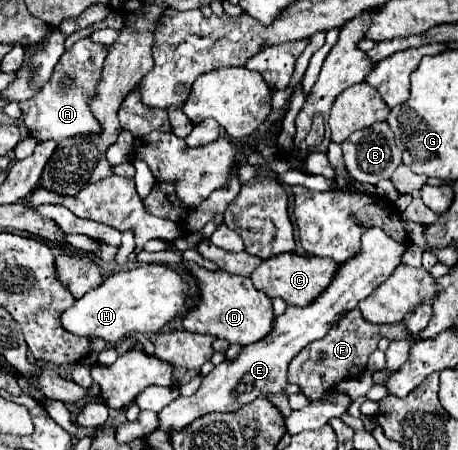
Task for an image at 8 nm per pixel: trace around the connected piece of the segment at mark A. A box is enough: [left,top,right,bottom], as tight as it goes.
[21,39,107,143]

